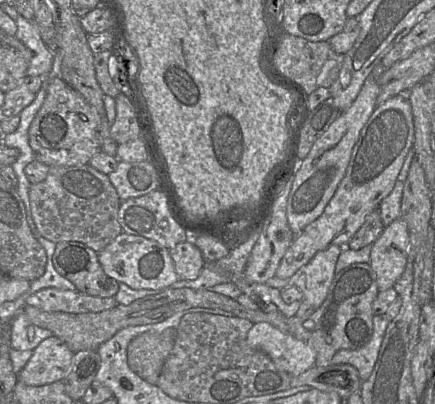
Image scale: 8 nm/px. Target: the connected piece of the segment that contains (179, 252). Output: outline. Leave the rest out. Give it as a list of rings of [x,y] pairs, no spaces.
[[[191,241],[178,243],[169,253],[179,280],[195,280],[205,266],[201,251]]]

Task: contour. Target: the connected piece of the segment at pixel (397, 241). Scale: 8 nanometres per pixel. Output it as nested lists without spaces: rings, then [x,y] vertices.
[[[398,218],[384,228],[372,244],[370,265],[376,274],[379,291],[393,288],[402,275],[409,248],[409,232],[406,223]]]

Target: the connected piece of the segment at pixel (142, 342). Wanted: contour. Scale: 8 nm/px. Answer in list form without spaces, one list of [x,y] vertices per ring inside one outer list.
[[[176,329],[146,332],[135,337],[127,348],[130,369],[152,385],[157,385],[162,368],[174,346]]]

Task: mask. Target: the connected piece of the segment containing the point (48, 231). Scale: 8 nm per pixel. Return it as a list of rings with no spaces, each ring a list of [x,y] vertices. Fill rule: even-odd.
[[[90,164],[51,166],[42,182],[30,186],[29,200],[38,232],[54,243],[80,242],[99,253],[122,233],[118,220],[121,200],[116,189],[107,174]]]

